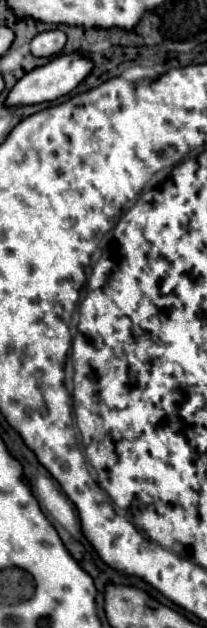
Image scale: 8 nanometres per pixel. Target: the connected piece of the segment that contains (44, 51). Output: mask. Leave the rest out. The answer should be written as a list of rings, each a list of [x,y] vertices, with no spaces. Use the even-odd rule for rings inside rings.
[[[61,29],[43,31],[31,41],[31,53],[37,57],[51,57],[61,53],[65,43],[67,43],[67,35]]]

